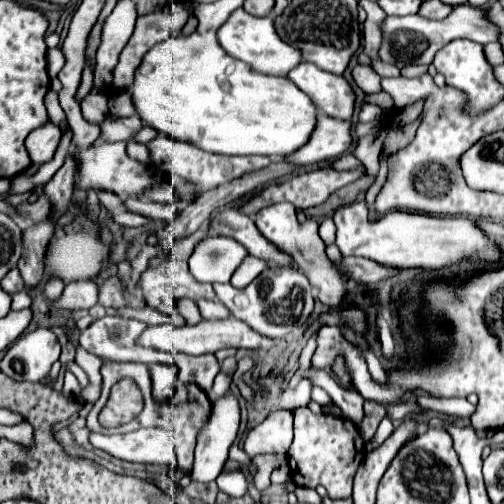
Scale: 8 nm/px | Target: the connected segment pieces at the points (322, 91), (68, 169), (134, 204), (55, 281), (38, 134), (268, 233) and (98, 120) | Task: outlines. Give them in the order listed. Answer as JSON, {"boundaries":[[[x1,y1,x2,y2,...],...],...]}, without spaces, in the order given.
{"boundaries":[[[300,62,288,72,286,78,292,80,304,94,308,94,320,112,326,112,338,120,352,118,356,96,352,92,352,86,342,76,328,74,314,64]],[[70,150,64,164,62,164,62,168,44,186,44,194,48,194,48,198,54,202,56,216,60,212,64,212,68,208,68,204,70,204,70,196,72,196,74,186,76,186,76,170,78,170,78,160]],[[124,198,124,208,128,212,136,212,150,220,162,220,162,222,172,222,172,218,176,218,176,214,178,214,178,206,174,206,174,204,146,202,146,200,138,200,138,198]],[[48,278,46,286,44,286,44,294,46,294,48,298,58,298,58,296,62,294,64,286,66,286,66,284,64,284,60,278]],[[48,122,48,126,42,126,38,130,32,130,26,138,26,148,28,148,28,154,32,158,34,164,44,164,44,162,50,162,56,148,58,148,58,142,60,142,60,128,54,126,52,122]],[[280,202,280,204,272,204,268,208,262,208,256,214,256,226,258,230,264,234,264,238,268,238,280,252,286,252,294,258,294,262,304,270,304,274,308,276,308,280,318,286,320,294,320,302,328,308,340,306,344,302,346,296,346,280,340,276,340,272,332,266,332,262,328,260,326,252,324,252,324,242,318,236,318,224,316,220,308,218,304,224,300,224,296,220,296,208,290,202]],[[92,88,92,92,82,100,82,116,90,124,100,126,108,116,108,94,106,90]]]}

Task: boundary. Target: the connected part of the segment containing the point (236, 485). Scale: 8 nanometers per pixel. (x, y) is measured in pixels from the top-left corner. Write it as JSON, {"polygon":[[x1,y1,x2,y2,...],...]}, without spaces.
{"polygon":[[224,472,216,478,218,490,230,498,242,498,248,494,248,480,242,472]]}

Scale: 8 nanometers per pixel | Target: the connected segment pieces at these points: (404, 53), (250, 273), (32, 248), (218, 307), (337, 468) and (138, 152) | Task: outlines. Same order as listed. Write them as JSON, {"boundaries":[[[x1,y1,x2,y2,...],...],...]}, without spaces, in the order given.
{"boundaries":[[[470,4,456,6,442,20,418,18,416,14,414,16,388,16,380,24,380,30,382,30,382,44,380,44,378,56,380,56,380,60,394,64,398,68,404,68,404,66,410,66,410,64,430,64,434,54,442,46,446,46,448,42,452,42,456,38,466,38,466,40,478,42,482,46,498,40,496,26,486,20,484,8,472,8]],[[248,256,244,262,238,267,232,275,230,283,237,288,237,285,245,285,245,287,254,280,266,268,266,264,254,256]],[[54,218,46,224,30,226,24,230,24,254,18,262,18,270,28,288,36,288,44,278,44,256,48,250,48,242,54,234]],[[198,302,198,306,200,306,200,312,206,320,210,320,210,318,228,318,230,316,228,308,220,302]],[[310,408,294,410,294,442,288,452,292,480,298,486,324,486,332,500,352,496,352,478,364,460,364,440,354,422,332,414,314,414]],[[128,142,128,148,126,148,128,156,132,156,132,160,138,160,138,162,144,162,148,160,148,148,146,144,136,144,136,142]]]}

